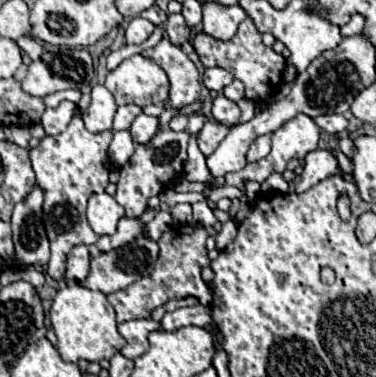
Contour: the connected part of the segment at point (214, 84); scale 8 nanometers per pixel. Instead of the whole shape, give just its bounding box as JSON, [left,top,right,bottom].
[204,67,232,91]

